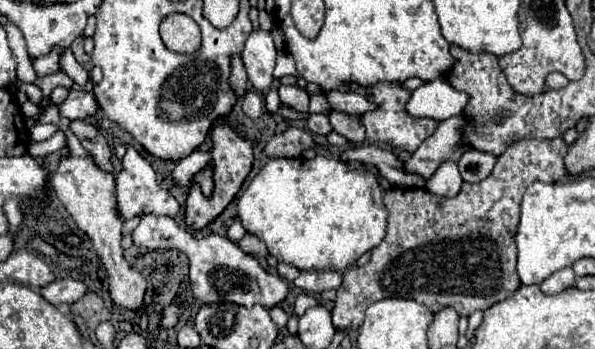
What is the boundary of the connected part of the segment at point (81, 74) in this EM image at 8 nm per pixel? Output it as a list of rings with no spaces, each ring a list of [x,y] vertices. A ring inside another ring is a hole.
[[[67,49],[67,51],[63,51],[63,53],[59,55],[59,69],[61,69],[65,75],[69,75],[75,83],[79,83],[79,85],[85,85],[85,83],[87,83],[89,73],[75,61],[75,55],[73,55],[71,49]]]

